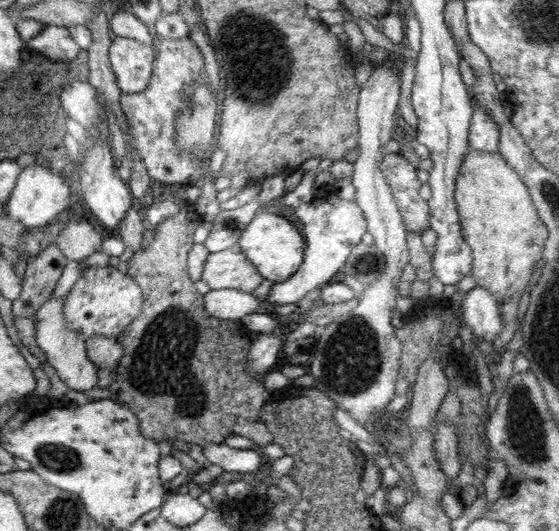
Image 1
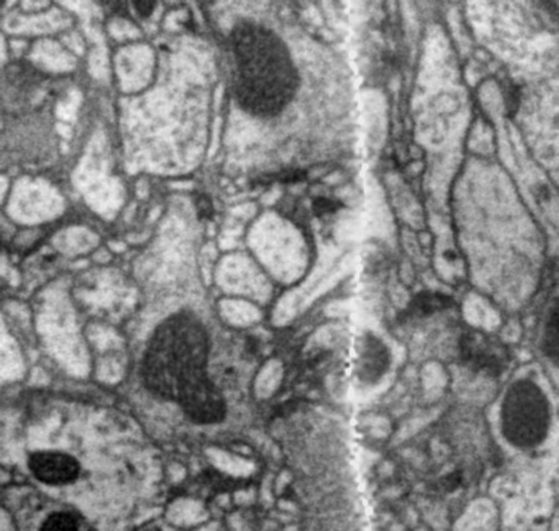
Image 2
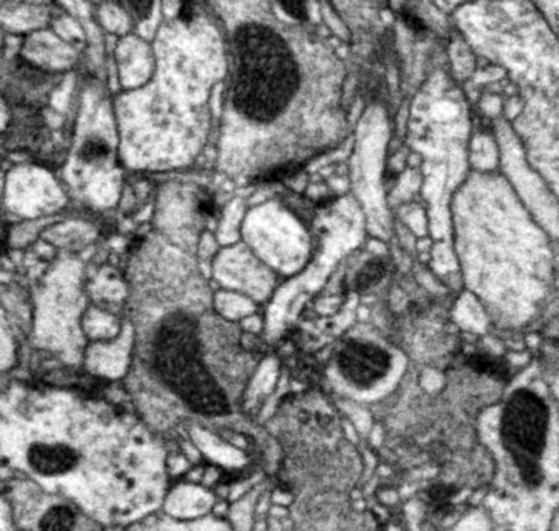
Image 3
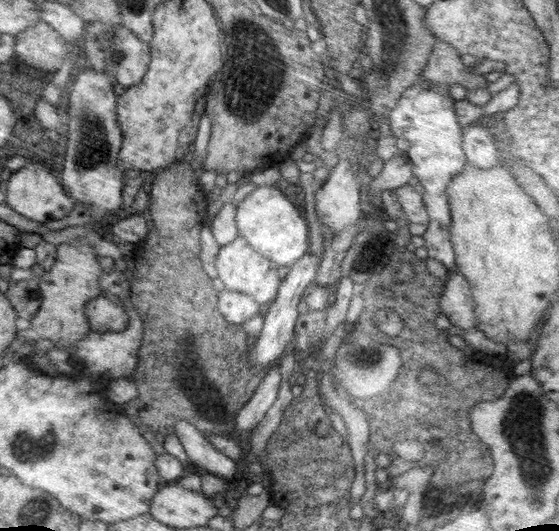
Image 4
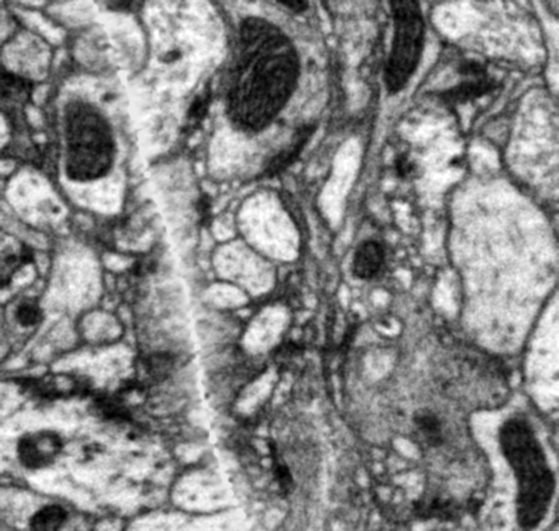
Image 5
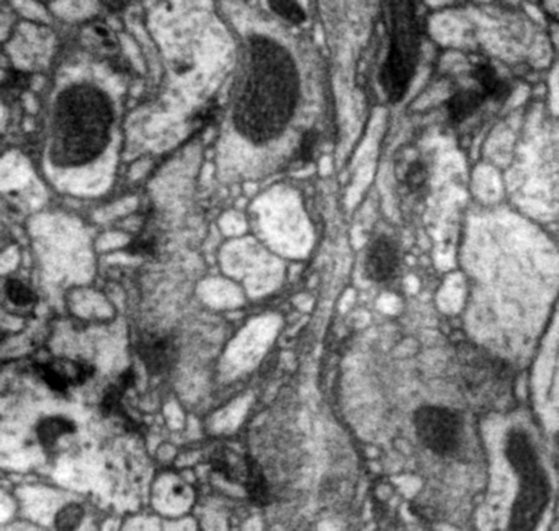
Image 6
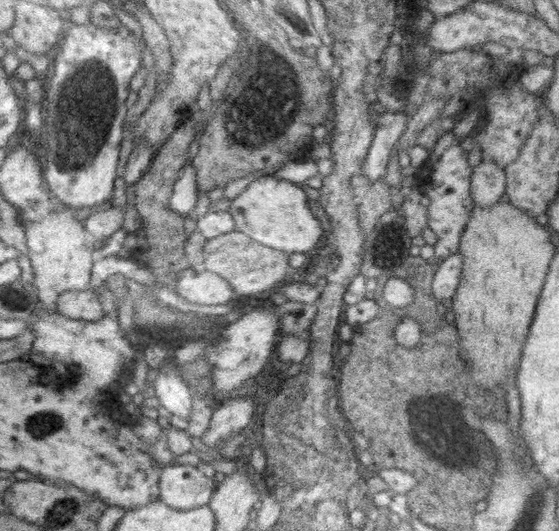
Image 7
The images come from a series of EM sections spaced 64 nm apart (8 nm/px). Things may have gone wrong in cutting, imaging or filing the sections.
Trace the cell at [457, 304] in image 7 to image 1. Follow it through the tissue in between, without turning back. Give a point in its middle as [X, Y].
[496, 215]

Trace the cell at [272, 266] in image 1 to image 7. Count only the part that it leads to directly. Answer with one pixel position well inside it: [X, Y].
[272, 214]

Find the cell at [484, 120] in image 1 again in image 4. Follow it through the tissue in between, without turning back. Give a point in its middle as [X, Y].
[482, 153]

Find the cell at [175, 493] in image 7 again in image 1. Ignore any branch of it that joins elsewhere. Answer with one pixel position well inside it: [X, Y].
[181, 510]

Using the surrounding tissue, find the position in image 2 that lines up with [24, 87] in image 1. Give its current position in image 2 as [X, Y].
[20, 100]

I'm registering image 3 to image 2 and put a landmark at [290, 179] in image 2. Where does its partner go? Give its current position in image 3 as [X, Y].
[290, 173]

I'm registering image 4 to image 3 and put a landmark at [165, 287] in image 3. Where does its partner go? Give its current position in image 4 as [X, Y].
[176, 291]

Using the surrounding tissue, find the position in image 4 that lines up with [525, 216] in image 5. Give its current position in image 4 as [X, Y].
[525, 216]

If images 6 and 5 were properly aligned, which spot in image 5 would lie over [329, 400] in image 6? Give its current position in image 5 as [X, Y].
[334, 397]

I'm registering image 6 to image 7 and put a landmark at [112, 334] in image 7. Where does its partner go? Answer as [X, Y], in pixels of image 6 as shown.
[116, 332]

